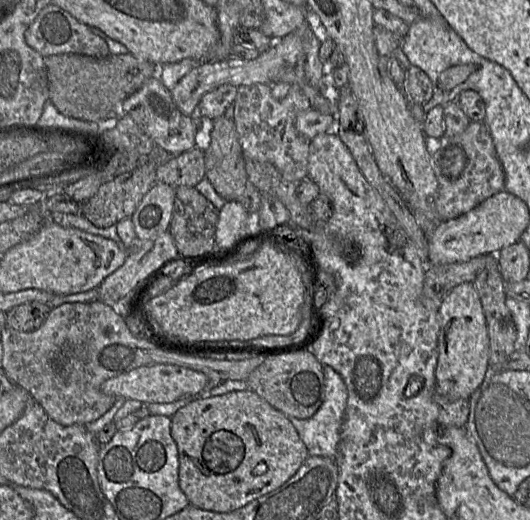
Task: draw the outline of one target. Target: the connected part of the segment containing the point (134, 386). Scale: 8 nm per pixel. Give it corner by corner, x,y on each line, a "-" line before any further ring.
154,364
135,368
104,381
100,389
115,397
138,400
142,403
170,403
184,396
201,392
209,382
207,376
199,371
172,364

